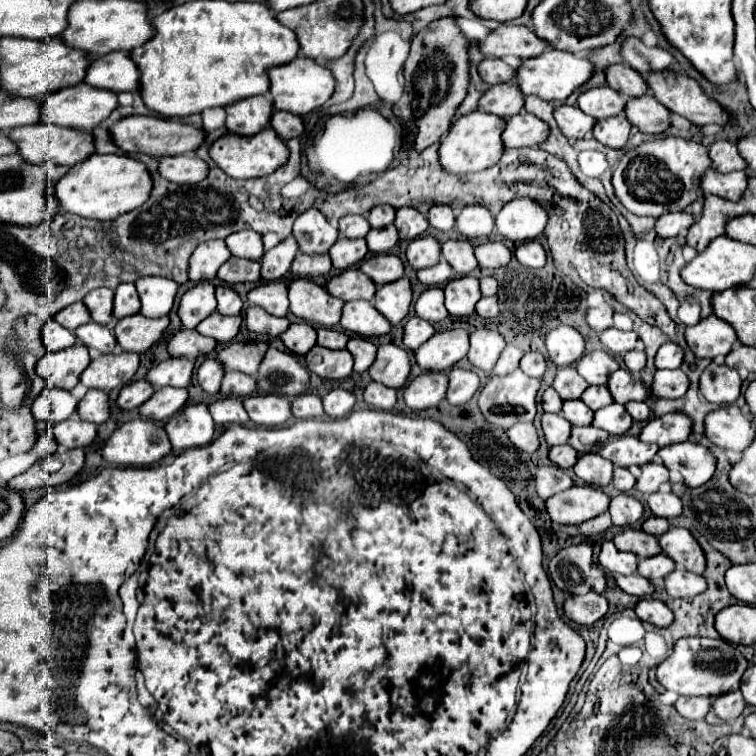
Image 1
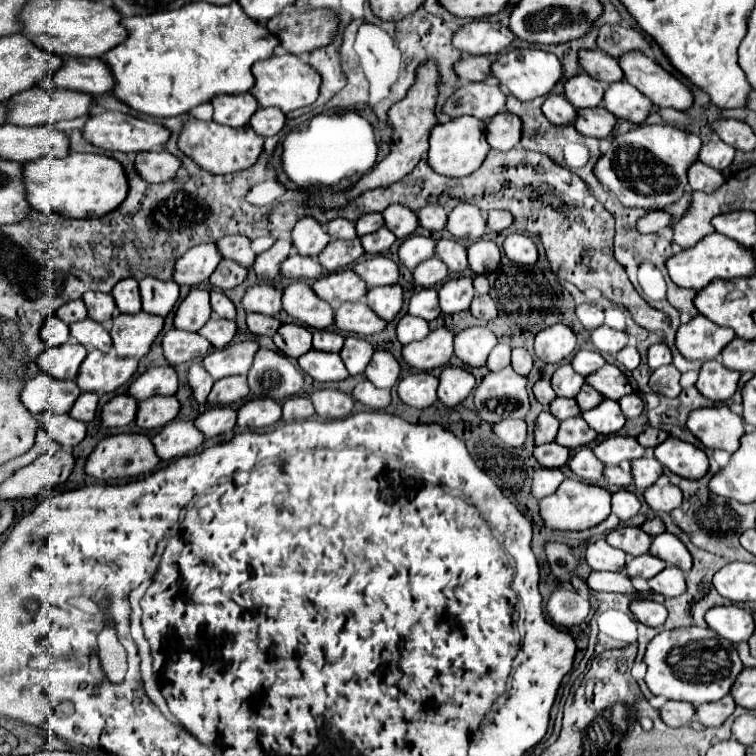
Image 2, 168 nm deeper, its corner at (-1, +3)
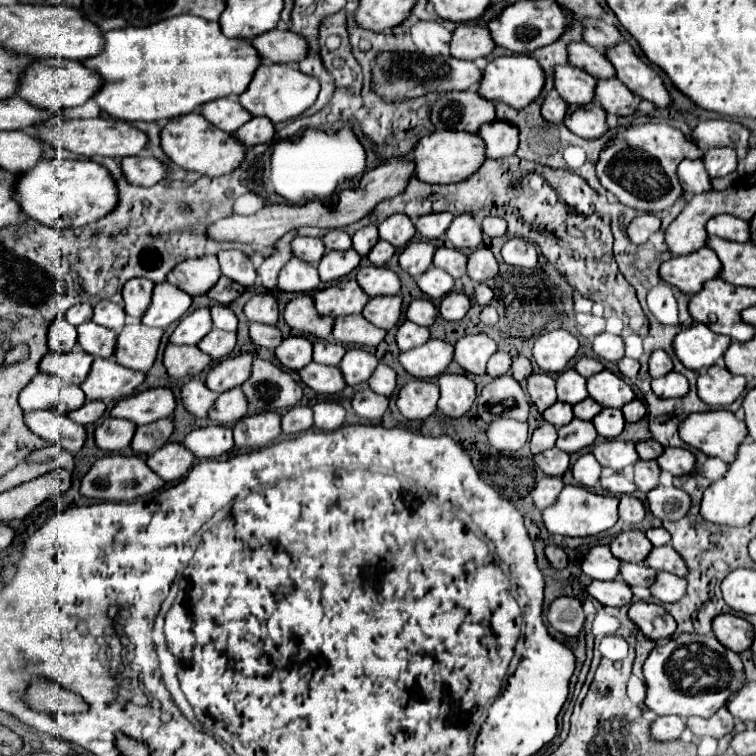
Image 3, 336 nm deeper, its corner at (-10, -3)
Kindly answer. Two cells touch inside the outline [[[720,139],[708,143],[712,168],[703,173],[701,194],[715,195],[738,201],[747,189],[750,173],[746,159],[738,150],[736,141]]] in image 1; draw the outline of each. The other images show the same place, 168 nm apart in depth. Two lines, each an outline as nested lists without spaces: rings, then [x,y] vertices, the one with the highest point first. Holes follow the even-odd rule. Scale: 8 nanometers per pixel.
[[[726,139],[708,143],[711,169],[720,173],[731,173],[739,170],[748,171],[746,159],[740,154],[736,141],[730,140],[732,143],[726,141]]]
[[[709,169],[703,173],[701,179],[701,194],[715,195],[730,201],[738,201],[747,189],[750,173],[745,170],[731,173],[720,173]]]

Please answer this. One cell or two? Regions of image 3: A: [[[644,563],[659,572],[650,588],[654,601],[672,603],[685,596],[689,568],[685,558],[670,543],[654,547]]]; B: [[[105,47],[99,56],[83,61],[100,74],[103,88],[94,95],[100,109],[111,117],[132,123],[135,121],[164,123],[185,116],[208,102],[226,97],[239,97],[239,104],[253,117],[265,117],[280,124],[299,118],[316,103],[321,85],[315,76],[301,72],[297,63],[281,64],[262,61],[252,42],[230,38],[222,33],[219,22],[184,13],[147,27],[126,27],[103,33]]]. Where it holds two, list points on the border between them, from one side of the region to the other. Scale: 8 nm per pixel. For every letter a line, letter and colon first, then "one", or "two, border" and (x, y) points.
A: two, border (659, 572), (669, 571), (685, 577)
B: two, border (262, 61), (253, 71), (249, 84), (239, 97)

